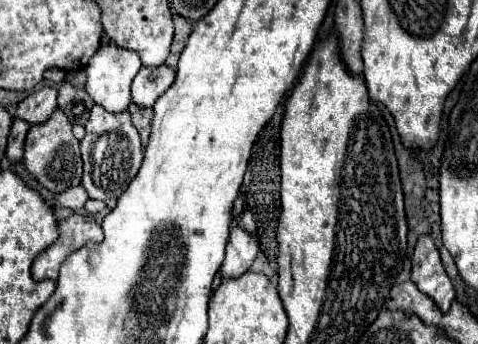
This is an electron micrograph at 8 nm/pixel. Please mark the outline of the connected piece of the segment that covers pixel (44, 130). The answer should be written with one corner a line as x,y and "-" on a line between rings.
56,109
52,117
44,123
32,125
26,137
26,153
24,153
26,169
48,189
54,193
62,193
68,187
80,185
82,177
82,159
80,159
80,141
72,133
72,123
66,119
64,111

